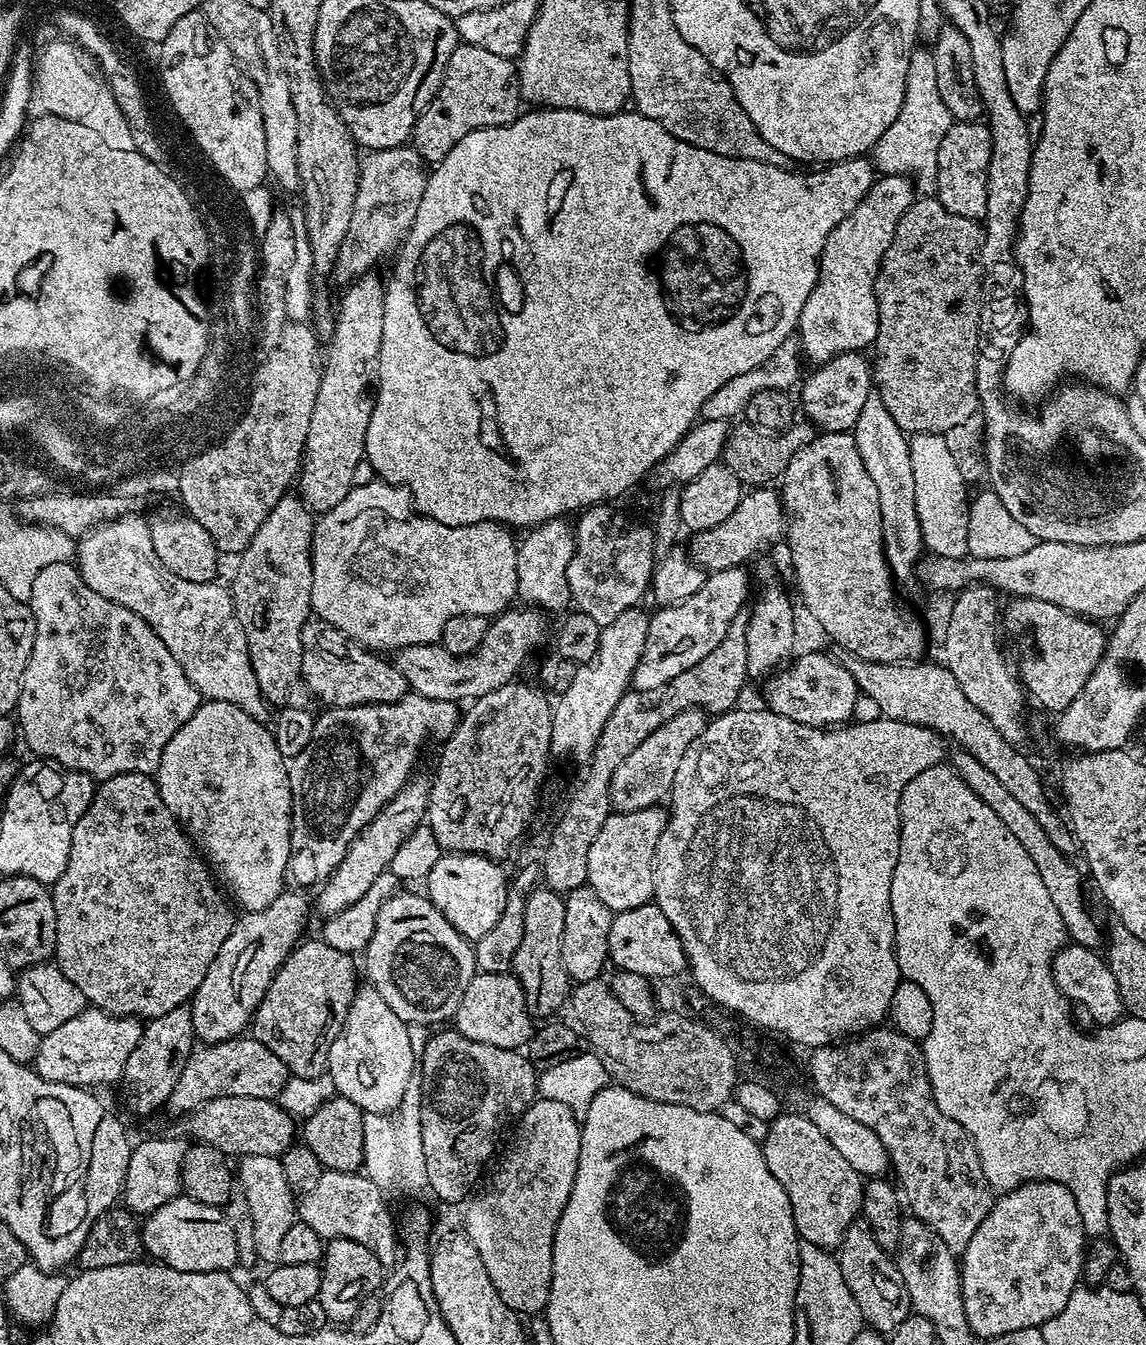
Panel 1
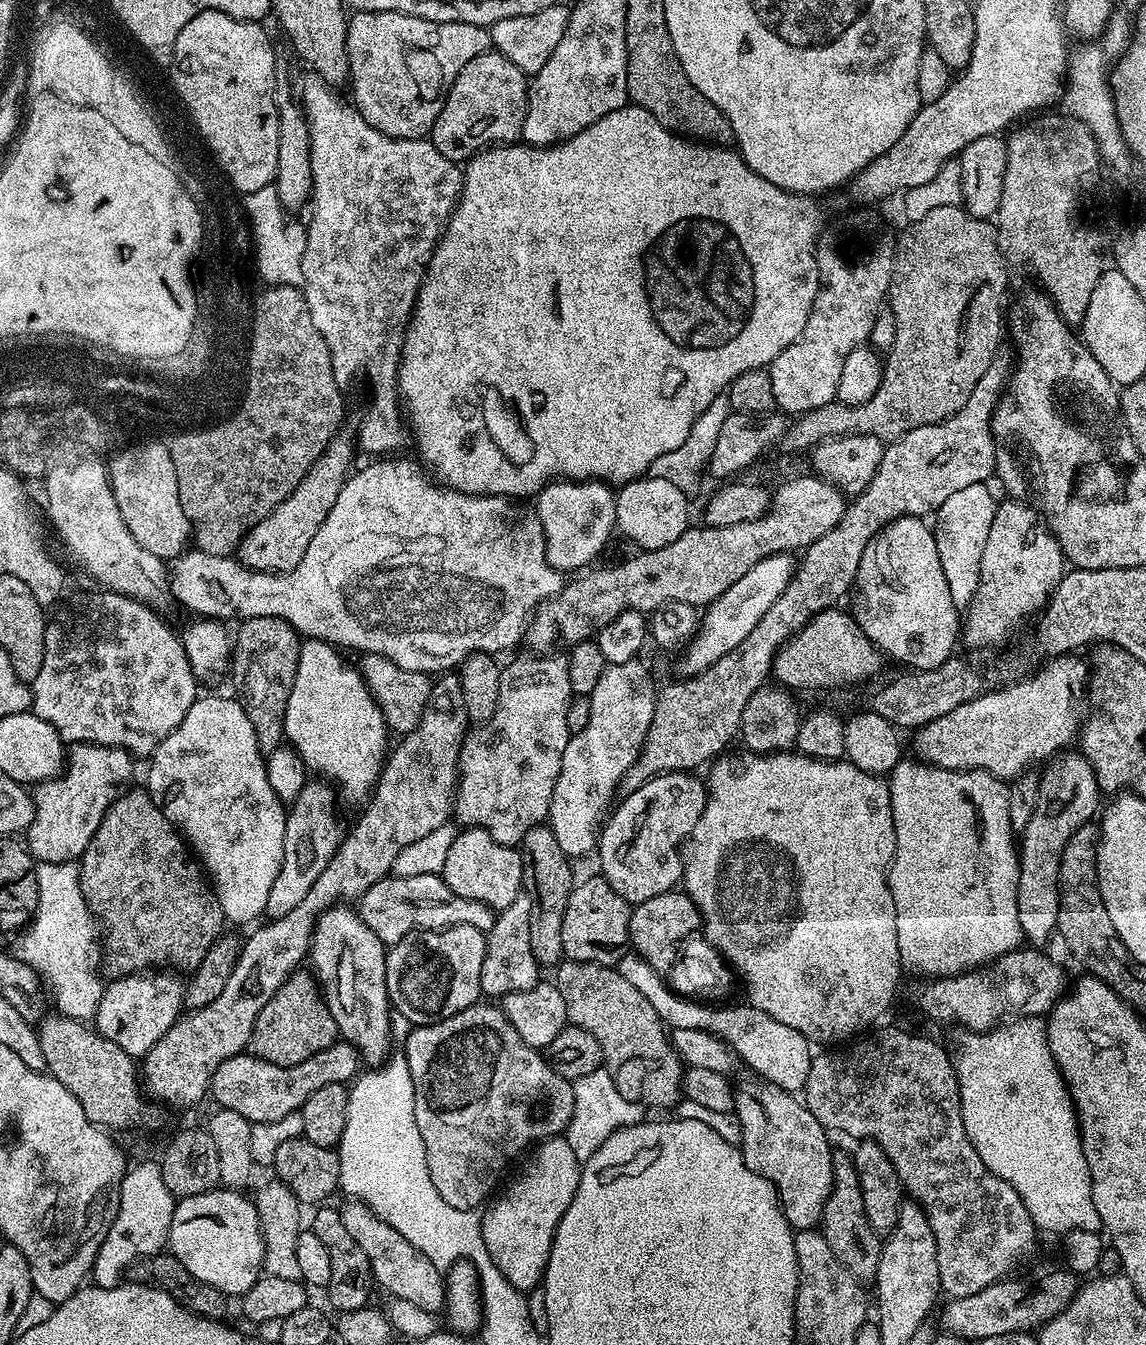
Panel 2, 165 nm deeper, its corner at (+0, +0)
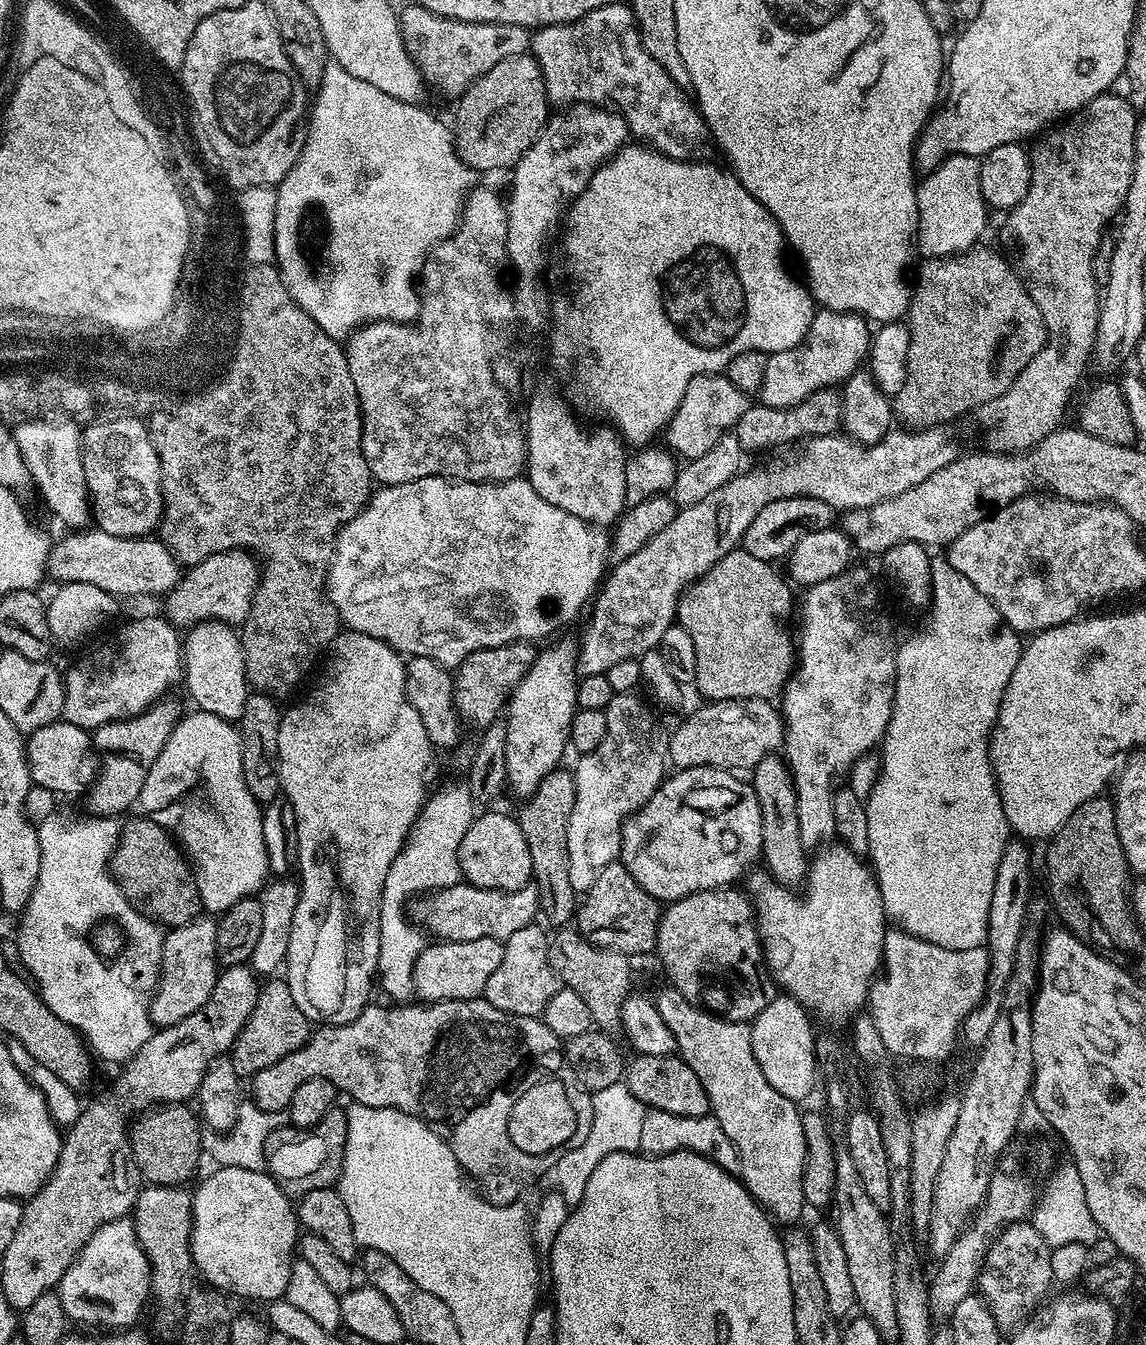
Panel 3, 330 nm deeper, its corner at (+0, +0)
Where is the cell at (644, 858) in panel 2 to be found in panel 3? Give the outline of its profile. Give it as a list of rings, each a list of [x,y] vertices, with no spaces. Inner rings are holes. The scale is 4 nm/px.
[[[703,764],[697,768],[681,768],[673,771],[663,782],[660,788],[649,798],[645,804],[636,812],[629,816],[625,822],[623,830],[620,832],[620,853],[619,863],[626,866],[628,873],[634,878],[634,882],[638,882],[638,886],[642,886],[642,890],[646,890],[646,894],[650,894],[654,899],[661,902],[671,902],[673,900],[681,900],[695,892],[710,892],[713,890],[723,890],[729,886],[735,885],[736,879],[745,870],[753,858],[759,859],[764,850],[764,839],[762,838],[762,806],[758,806],[758,798],[754,794],[751,783],[747,779],[739,780],[739,775],[733,774],[727,768],[708,768]]]

